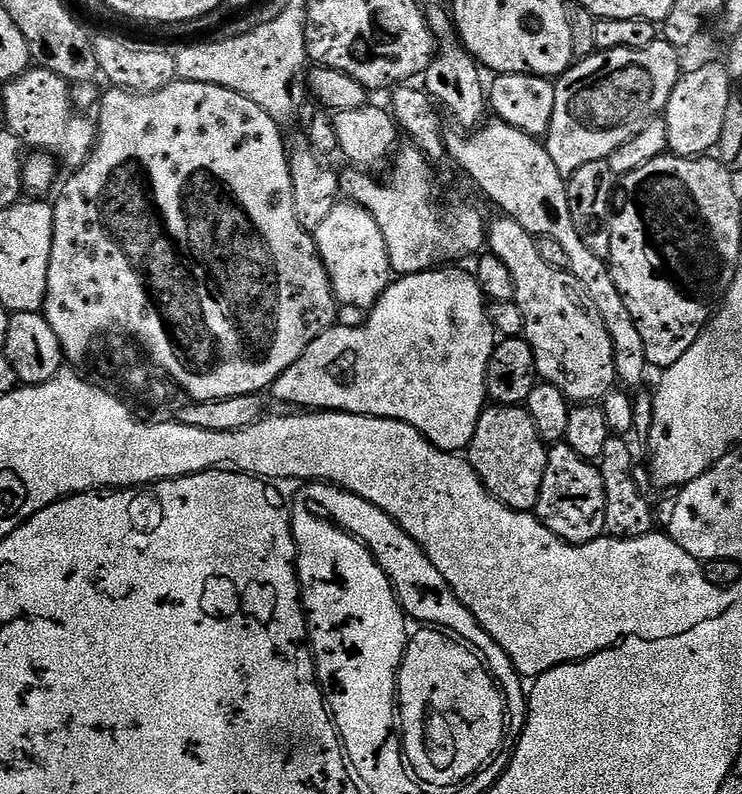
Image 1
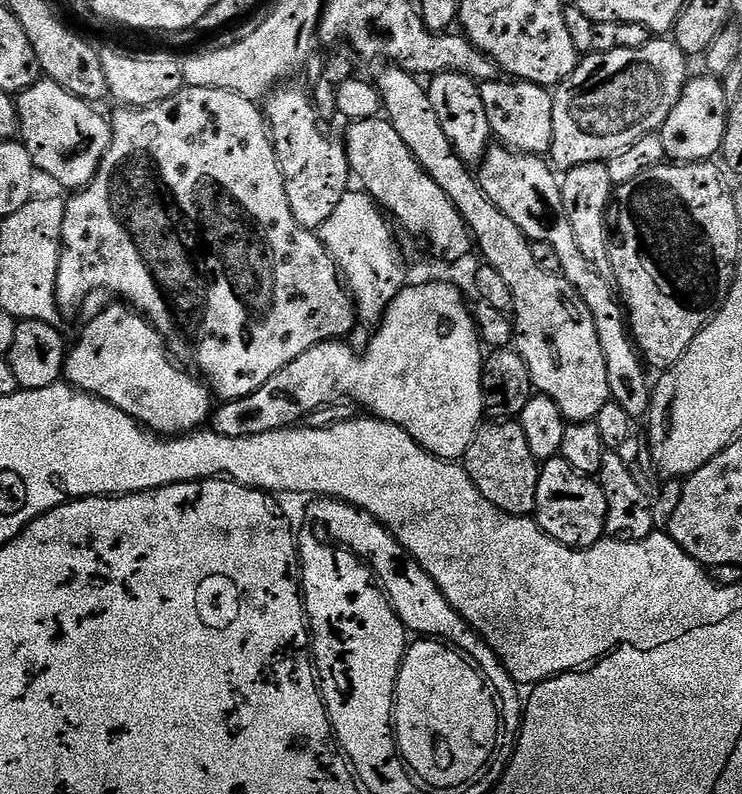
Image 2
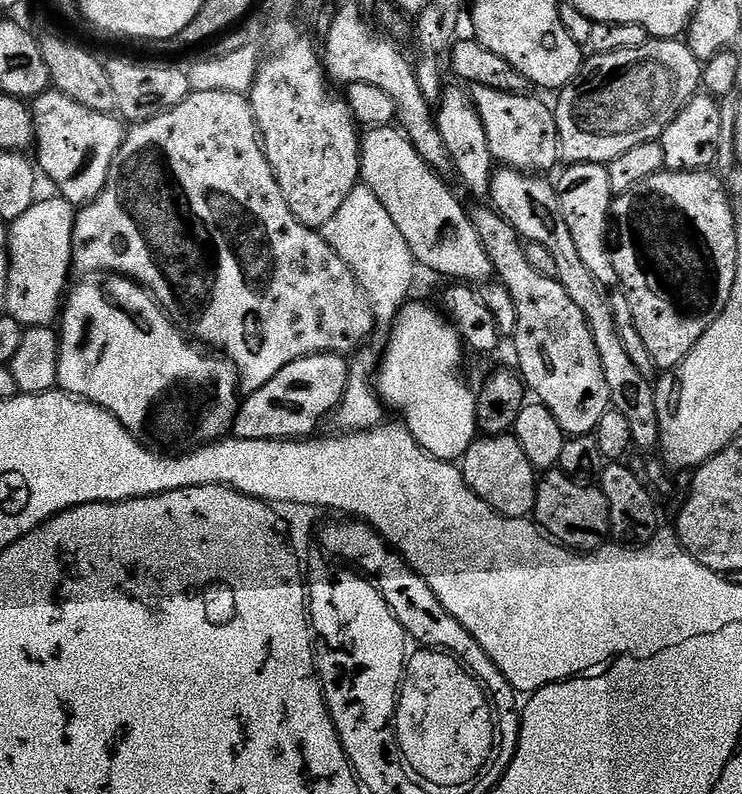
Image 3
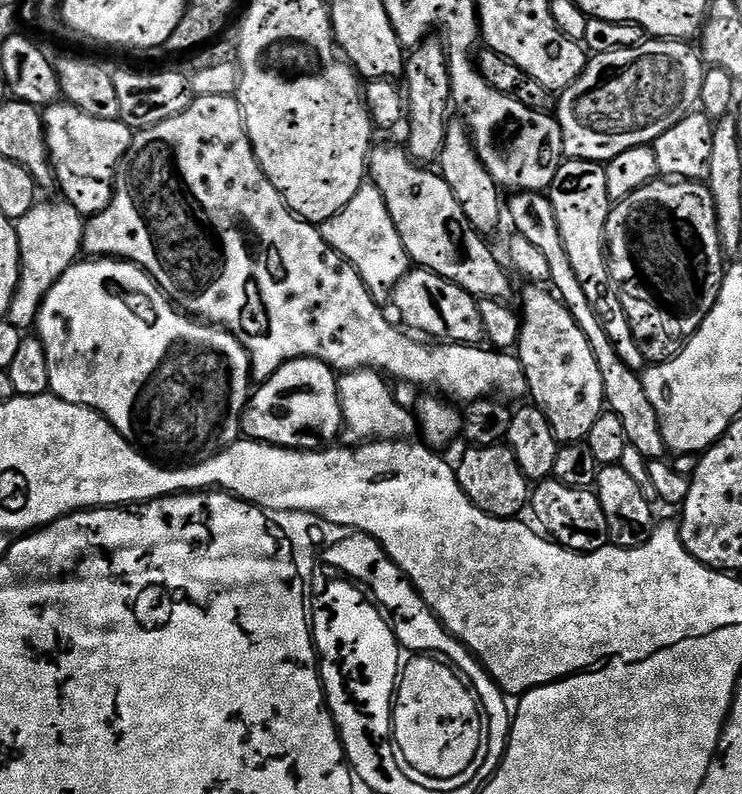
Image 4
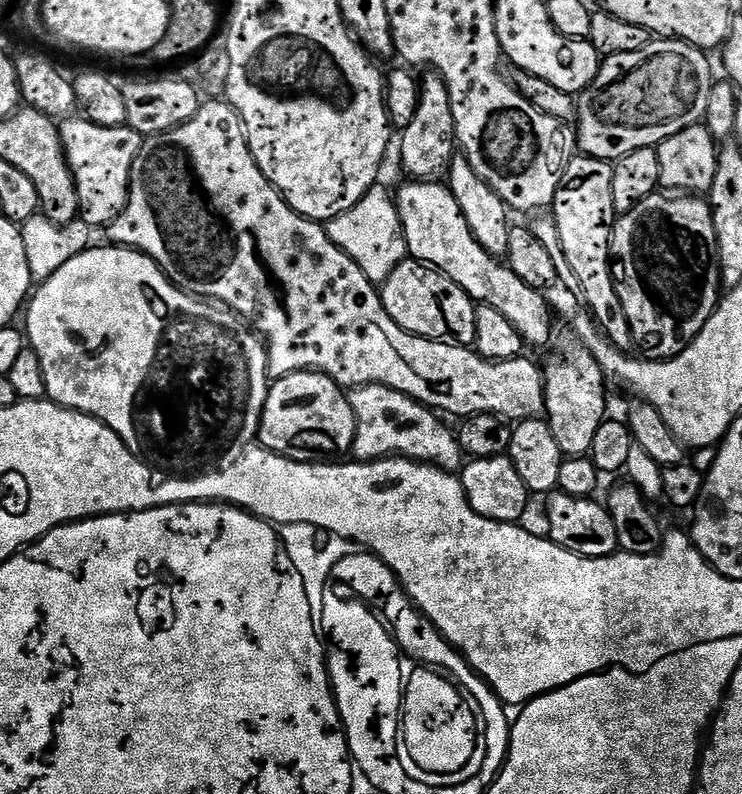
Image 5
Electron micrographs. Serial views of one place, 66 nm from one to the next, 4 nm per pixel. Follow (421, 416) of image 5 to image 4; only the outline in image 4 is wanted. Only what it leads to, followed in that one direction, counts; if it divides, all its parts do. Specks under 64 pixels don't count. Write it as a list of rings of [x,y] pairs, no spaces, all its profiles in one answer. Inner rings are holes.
[[[360,368],[356,372],[346,372],[339,377],[340,409],[344,415],[343,431],[348,432],[349,441],[375,442],[378,440],[407,440],[418,432],[418,420],[396,401],[394,393],[388,389],[389,381],[379,371]]]

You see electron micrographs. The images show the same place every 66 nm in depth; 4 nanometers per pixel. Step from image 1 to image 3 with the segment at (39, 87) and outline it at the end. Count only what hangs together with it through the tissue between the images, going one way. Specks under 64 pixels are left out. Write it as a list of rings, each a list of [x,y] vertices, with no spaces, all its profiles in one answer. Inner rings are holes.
[[[55,90],[35,97],[30,107],[36,127],[34,160],[39,171],[43,175],[45,172],[56,183],[55,191],[74,206],[83,206],[98,198],[108,181],[110,166],[124,145],[125,121],[110,112],[86,110],[74,98]]]

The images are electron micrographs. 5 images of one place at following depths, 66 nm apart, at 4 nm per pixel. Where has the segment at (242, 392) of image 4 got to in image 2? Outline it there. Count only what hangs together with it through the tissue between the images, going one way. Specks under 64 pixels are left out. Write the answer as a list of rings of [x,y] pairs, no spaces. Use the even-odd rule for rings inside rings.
[[[112,303],[116,304],[98,313],[81,330],[76,345],[67,349],[63,369],[67,383],[114,405],[161,437],[175,438],[203,429],[214,412],[209,385],[173,359],[158,329],[141,313],[127,303]]]

